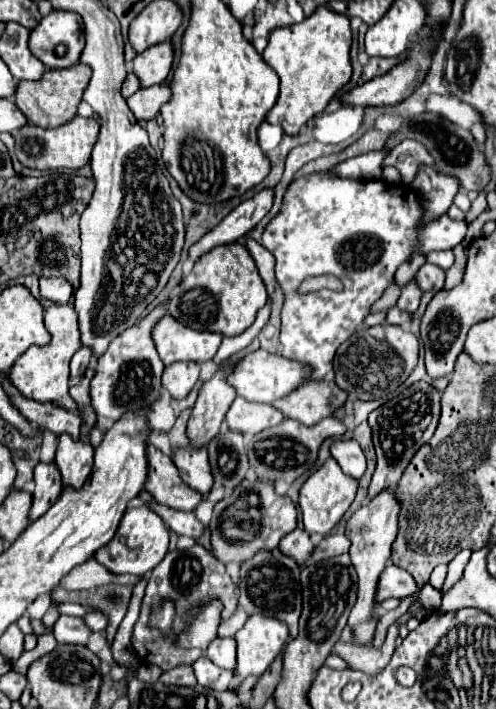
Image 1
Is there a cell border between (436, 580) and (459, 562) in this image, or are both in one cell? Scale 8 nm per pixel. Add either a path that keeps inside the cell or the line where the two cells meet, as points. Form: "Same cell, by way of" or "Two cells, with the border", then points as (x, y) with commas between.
Two cells, with the border (440, 590), (443, 587), (443, 584), (445, 583), (445, 578), (447, 576), (447, 565)

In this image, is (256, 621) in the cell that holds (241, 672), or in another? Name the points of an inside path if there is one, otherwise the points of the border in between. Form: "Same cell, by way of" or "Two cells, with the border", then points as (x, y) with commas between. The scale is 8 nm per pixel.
Same cell, by way of (248, 647)

